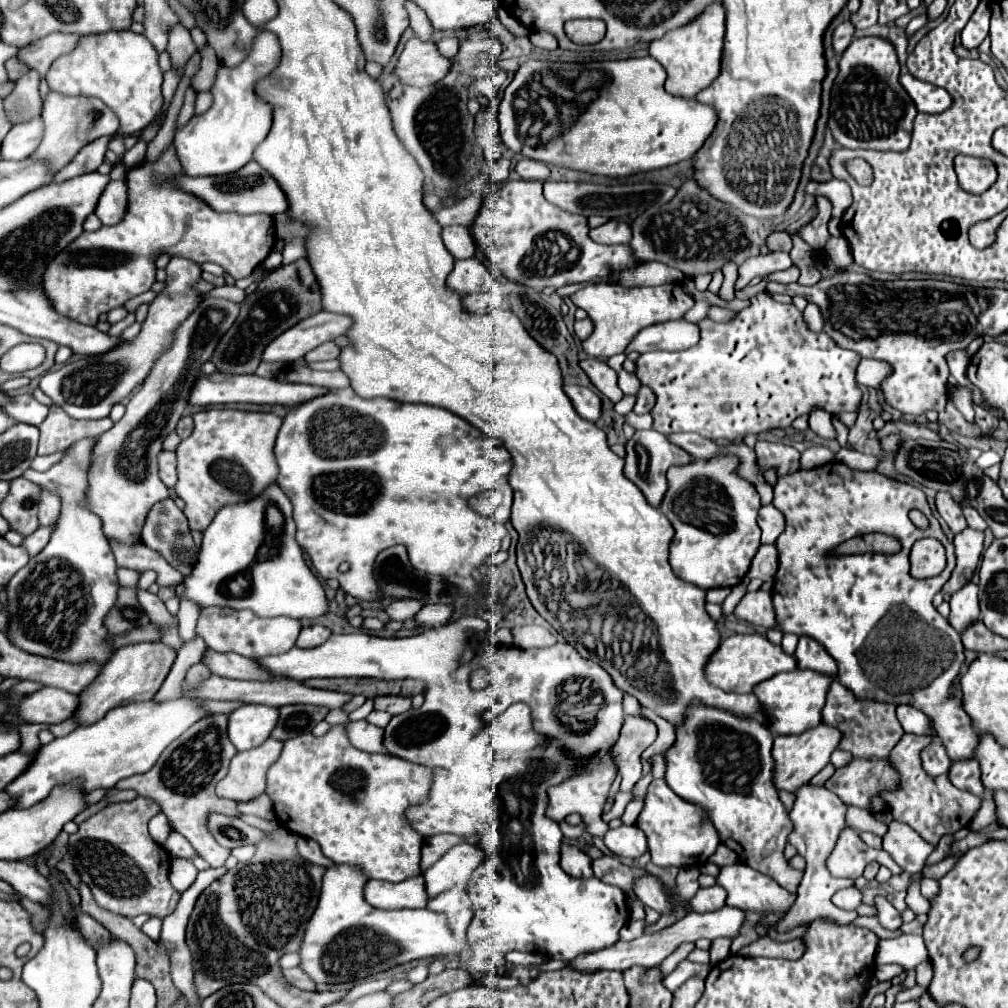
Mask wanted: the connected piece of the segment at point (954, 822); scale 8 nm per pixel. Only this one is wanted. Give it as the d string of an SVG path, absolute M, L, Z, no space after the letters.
M904 734L902 740L894 746L894 750L890 752L890 762L898 768L898 772L902 776L902 786L900 786L898 792L884 794L884 800L890 806L890 812L892 812L894 820L906 822L924 840L938 842L938 836L956 832L956 830L960 830L962 826L966 826L974 818L976 810L980 808L980 798L974 796L974 794L970 794L970 792L958 790L948 780L948 774L928 776L924 772L922 762L920 762L920 750L926 744L930 744L930 742L932 742L930 736Z

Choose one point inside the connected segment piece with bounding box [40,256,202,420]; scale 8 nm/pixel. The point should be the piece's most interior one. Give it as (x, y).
(87, 388)

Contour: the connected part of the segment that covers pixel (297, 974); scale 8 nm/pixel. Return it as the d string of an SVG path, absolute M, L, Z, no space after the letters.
M290 968L290 970L284 970L284 976L290 984L294 984L296 988L302 988L302 990L310 990L314 992L316 990L316 982L310 980L310 976L306 976L306 972L302 972L302 968Z

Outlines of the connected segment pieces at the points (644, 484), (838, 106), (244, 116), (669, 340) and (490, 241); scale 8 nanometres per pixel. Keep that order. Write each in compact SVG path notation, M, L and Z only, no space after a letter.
M642 430L642 432L636 432L634 438L626 444L624 474L642 490L648 504L658 508L660 502L662 502L662 496L664 496L666 488L668 488L666 470L670 466L680 466L680 464L686 464L686 462L690 462L690 456L682 448L670 444L666 440L666 436L662 436L660 432L654 432L654 430Z
M880 36L852 40L842 54L840 74L832 86L832 106L828 120L832 134L872 136L868 126L874 126L874 136L878 136L878 150L906 150L910 146L912 124L918 110L898 82L898 74L900 62L892 42Z
M262 32L240 66L218 68L218 76L212 86L212 108L202 116L192 116L174 136L178 159L188 176L222 176L240 170L252 160L254 148L266 138L272 124L270 106L254 94L254 84L256 80L268 76L268 72L278 66L278 60L280 44L276 36Z
M674 320L644 328L642 332L638 332L638 336L634 336L626 352L638 352L638 354L652 350L676 352L676 350L686 350L692 344L698 344L698 340L700 332L696 324L690 324L686 320Z
M508 180L498 186L480 206L480 212L472 224L472 236L478 242L478 248L486 254L486 258L510 280L528 288L534 288L536 292L542 292L544 288L562 288L566 284L578 284L578 282L590 282L590 280L608 280L614 272L632 270L640 264L636 260L632 248L628 244L618 246L602 246L590 240L588 236L590 226L584 216L566 212L554 204L550 204L542 196L542 184L540 180Z

